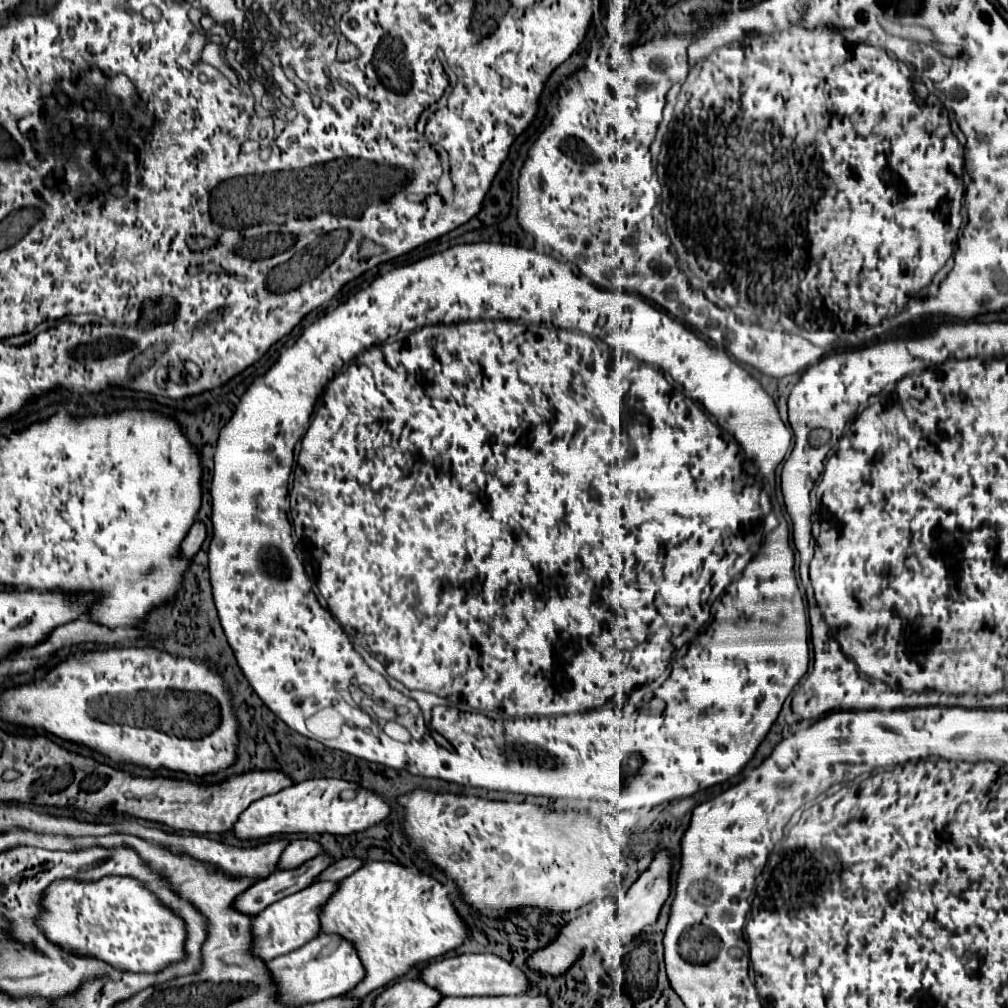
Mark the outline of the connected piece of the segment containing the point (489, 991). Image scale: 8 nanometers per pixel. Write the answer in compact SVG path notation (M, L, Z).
M461 954L443 958L439 962L427 964L419 972L419 980L435 988L443 996L513 996L523 994L529 988L529 980L523 970L493 954Z

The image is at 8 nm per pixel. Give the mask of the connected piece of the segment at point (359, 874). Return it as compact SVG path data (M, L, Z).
M393 862L363 864L363 868L355 870L351 876L341 880L337 884L337 890L329 896L329 900L321 908L319 922L321 922L319 934L339 934L347 942L351 942L365 968L365 978L355 988L351 988L347 994L343 994L347 998L353 998L353 996L361 998L377 988L383 988L393 978L403 976L411 966L437 958L461 946L467 938L465 924L457 916L453 902L449 900L447 892L443 890L443 884L439 884L435 878L427 874L421 874L417 870L411 870L401 864L393 864Z

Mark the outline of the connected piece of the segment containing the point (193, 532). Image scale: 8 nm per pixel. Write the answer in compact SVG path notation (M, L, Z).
M195 522L195 524L189 528L189 532L187 532L187 536L183 538L183 542L181 542L179 556L181 556L181 558L193 558L193 556L199 552L205 536L207 536L207 534L205 534L203 522Z

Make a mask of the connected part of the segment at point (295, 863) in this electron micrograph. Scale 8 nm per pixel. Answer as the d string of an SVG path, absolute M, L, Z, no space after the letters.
M307 838L293 840L283 850L283 854L279 856L275 870L295 870L301 864L305 864L307 860L315 858L319 854L319 850L321 850L321 846L317 842L313 842L313 840L307 840Z

